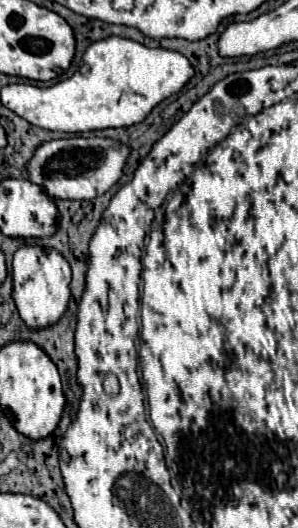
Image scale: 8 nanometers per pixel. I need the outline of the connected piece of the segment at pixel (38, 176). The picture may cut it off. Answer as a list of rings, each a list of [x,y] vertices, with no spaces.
[[[69,137],[43,143],[29,161],[29,179],[43,185],[53,199],[95,199],[107,193],[123,175],[131,147],[107,137]]]

